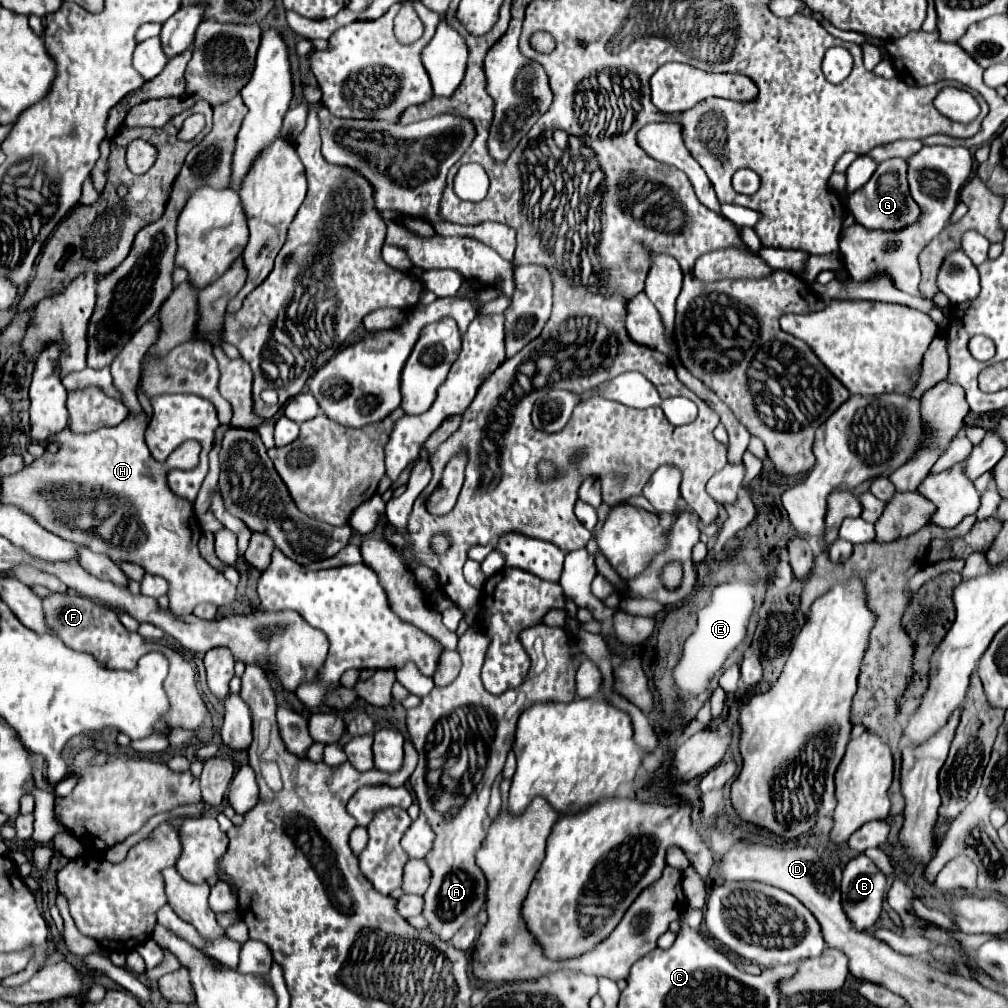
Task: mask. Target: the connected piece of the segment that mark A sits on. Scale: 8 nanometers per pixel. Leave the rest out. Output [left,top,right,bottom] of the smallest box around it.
[407,623,583,941]

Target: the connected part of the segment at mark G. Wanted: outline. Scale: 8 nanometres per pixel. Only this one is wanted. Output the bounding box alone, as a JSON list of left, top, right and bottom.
[847,159,921,231]

